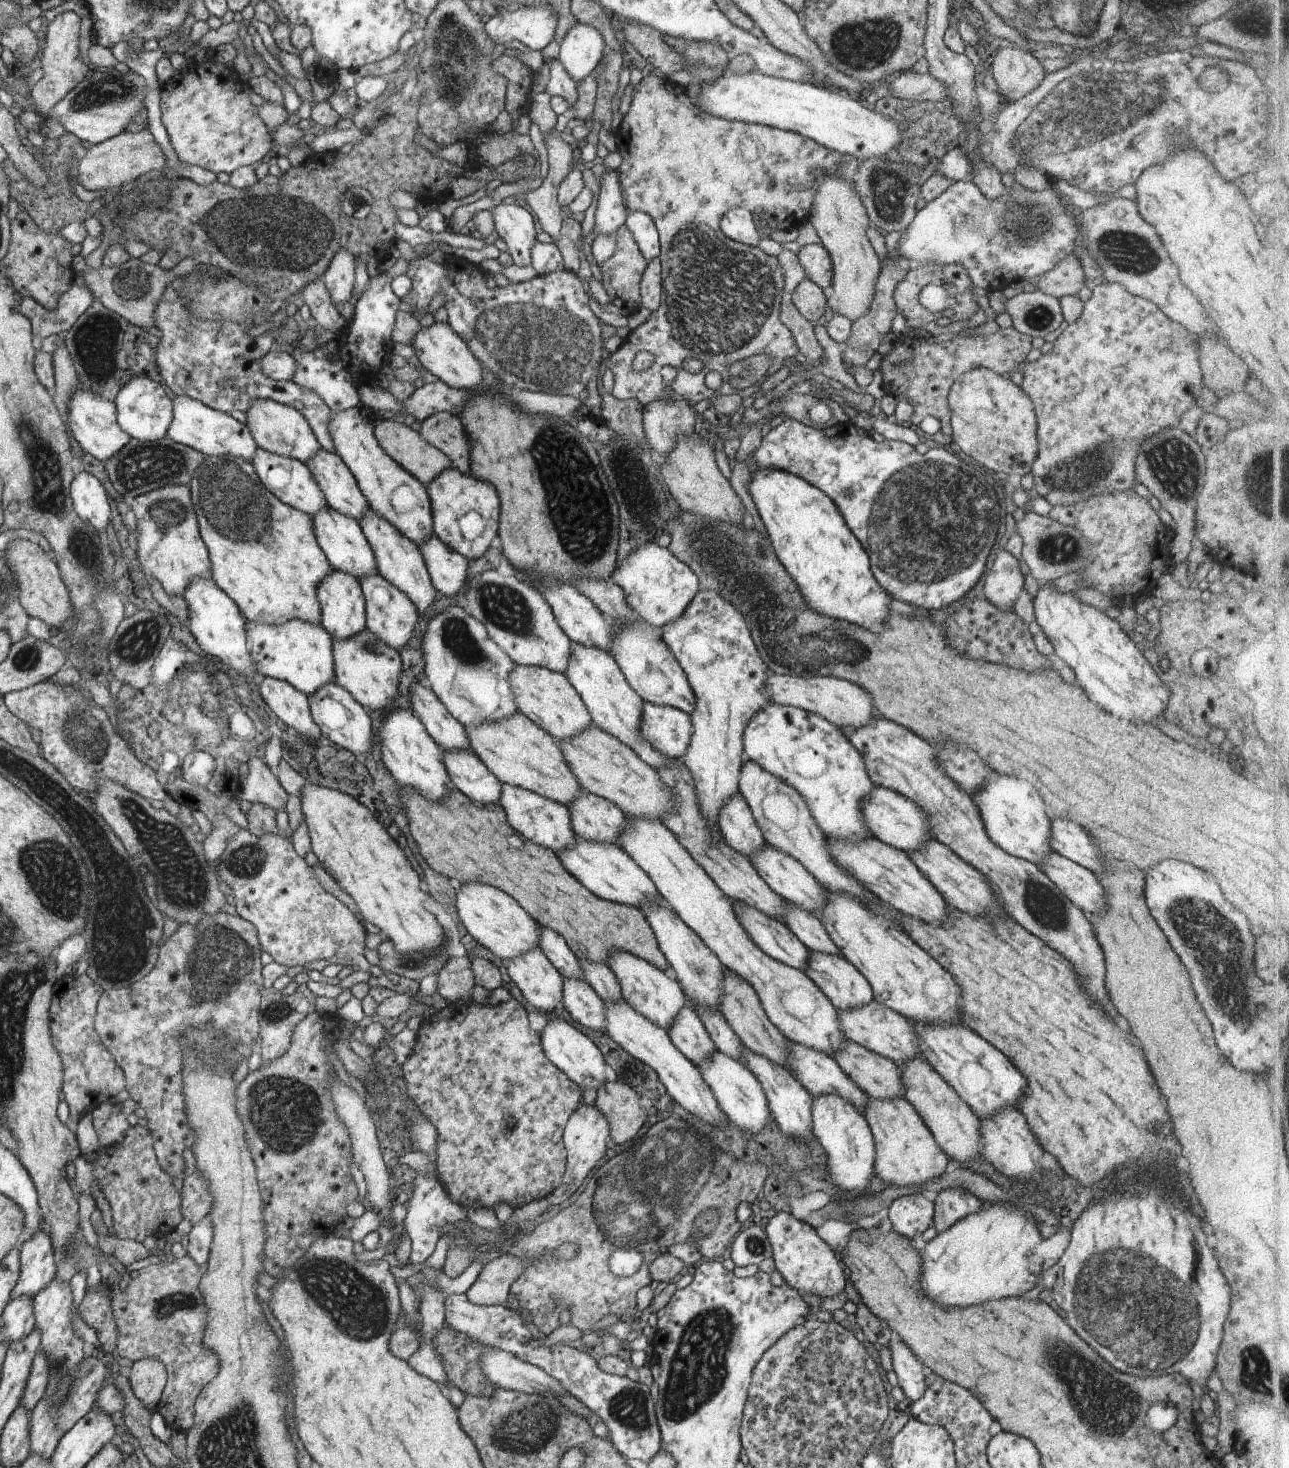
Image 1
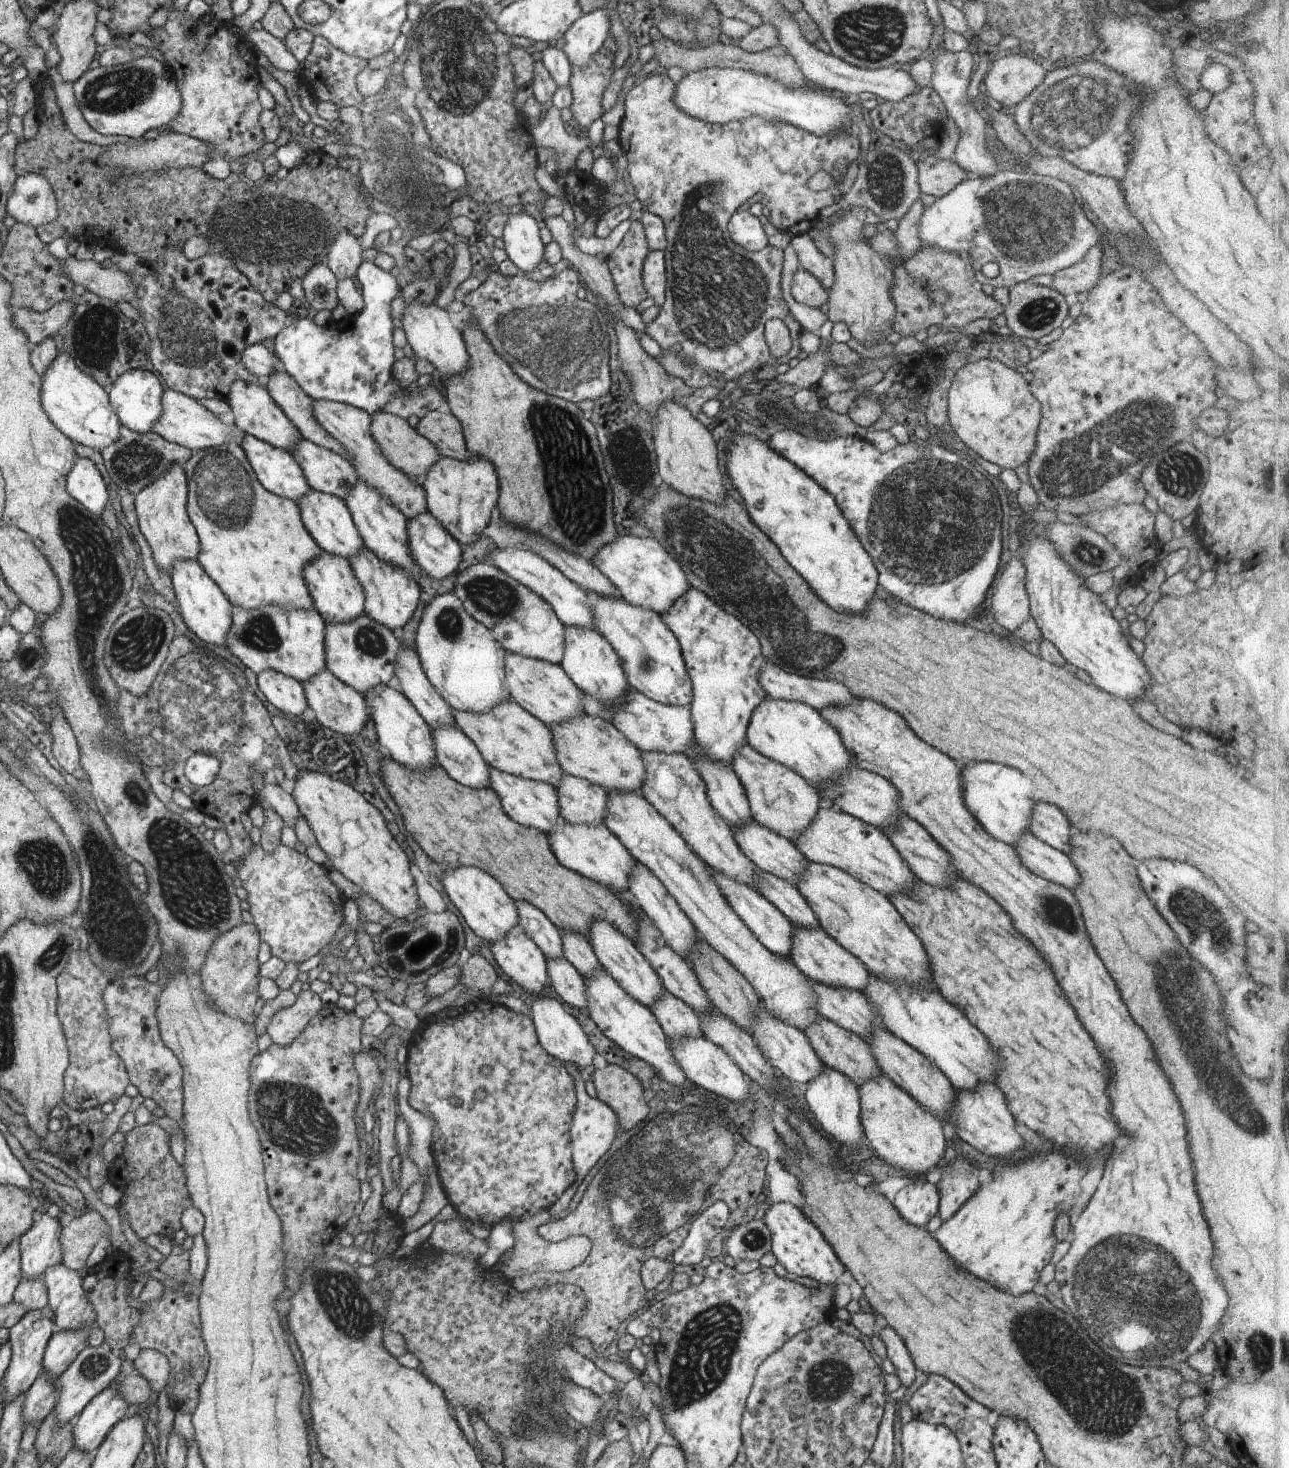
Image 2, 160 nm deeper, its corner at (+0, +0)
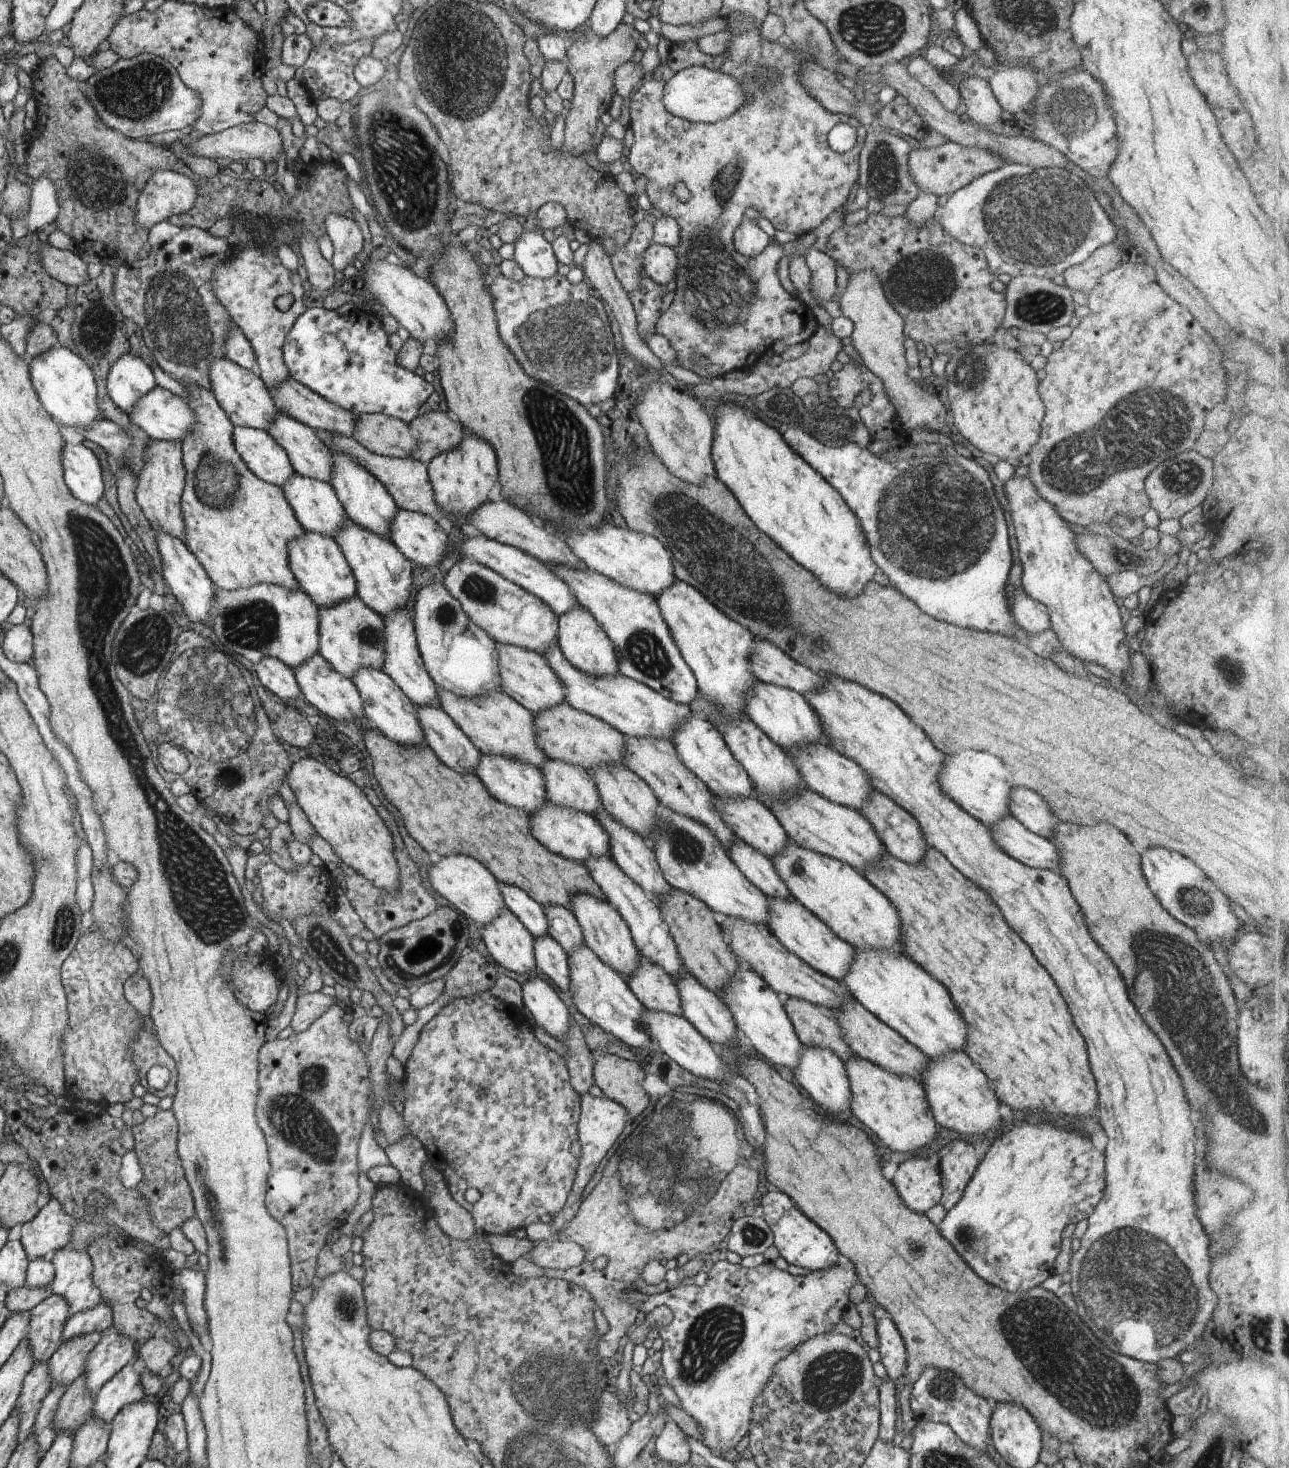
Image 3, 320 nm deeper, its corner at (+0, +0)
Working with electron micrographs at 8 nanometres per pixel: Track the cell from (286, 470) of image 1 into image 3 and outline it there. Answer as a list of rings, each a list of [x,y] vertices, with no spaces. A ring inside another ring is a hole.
[[[236,426],[233,441],[242,460],[262,480],[282,486],[296,474],[288,453],[265,430]]]

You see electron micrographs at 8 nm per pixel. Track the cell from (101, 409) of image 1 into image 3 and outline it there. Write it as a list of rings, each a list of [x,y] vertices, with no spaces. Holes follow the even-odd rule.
[[[52,347],[30,358],[33,387],[50,416],[68,427],[91,427],[96,419],[104,419],[97,401],[97,381],[91,365],[67,347]]]

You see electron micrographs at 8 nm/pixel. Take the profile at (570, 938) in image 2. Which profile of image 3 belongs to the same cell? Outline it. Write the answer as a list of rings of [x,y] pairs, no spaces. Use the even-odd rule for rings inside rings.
[[[547,904],[543,906],[543,911],[547,920],[547,933],[567,953],[584,945],[583,932],[569,908]]]

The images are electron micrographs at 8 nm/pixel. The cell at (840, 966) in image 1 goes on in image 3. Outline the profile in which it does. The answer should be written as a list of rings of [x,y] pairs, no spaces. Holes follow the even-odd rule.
[[[768,897],[767,924],[776,938],[800,960],[826,977],[842,981],[853,961],[854,947],[842,940],[827,924],[796,899]]]

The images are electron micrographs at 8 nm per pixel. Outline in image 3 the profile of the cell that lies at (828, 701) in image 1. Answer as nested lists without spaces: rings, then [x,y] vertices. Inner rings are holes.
[[[756,636],[754,638],[750,666],[756,680],[788,687],[804,696],[825,685],[820,674],[795,661],[774,643]]]

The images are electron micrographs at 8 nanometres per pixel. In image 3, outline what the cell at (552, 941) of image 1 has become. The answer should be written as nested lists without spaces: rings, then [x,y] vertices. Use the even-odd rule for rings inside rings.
[[[499,883],[499,887],[506,906],[514,912],[534,938],[547,933],[546,915],[541,904],[517,886]]]

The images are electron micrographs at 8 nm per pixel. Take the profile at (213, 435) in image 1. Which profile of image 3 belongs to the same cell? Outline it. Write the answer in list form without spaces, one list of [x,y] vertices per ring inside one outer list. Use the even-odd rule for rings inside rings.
[[[159,385],[141,396],[129,417],[150,439],[161,441],[181,442],[197,423],[195,412],[186,401]]]

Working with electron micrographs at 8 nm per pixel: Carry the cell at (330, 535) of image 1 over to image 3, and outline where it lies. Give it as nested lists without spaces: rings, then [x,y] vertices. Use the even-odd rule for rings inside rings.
[[[296,473],[281,487],[284,489],[289,503],[293,505],[293,511],[296,513],[297,519],[301,521],[301,525],[306,531],[314,531],[334,538],[346,522],[345,507],[338,500],[336,490],[328,481]]]

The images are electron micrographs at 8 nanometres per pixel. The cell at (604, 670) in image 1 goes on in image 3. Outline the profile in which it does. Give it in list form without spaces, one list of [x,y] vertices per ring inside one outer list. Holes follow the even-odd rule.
[[[580,604],[574,605],[558,617],[557,642],[570,664],[597,677],[618,673],[614,645],[606,631],[587,608]]]

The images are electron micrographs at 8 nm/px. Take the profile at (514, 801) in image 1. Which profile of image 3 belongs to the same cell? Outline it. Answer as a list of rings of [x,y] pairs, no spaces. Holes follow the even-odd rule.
[[[481,754],[474,772],[487,791],[500,802],[524,809],[529,815],[548,802],[545,780],[541,770],[530,763],[514,757],[495,754]]]

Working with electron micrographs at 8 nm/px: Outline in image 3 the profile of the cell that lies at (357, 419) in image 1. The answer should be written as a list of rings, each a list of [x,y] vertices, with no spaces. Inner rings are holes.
[[[293,377],[284,379],[283,383],[277,384],[277,387],[268,386],[267,388],[280,413],[284,412],[284,414],[310,425],[310,428],[317,430],[317,432],[324,430],[328,433],[340,433],[346,437],[352,436],[355,429],[355,415],[327,401],[325,397],[316,394],[311,388],[303,385]]]

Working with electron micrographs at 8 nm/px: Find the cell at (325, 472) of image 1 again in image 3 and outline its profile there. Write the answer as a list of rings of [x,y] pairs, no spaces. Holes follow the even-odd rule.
[[[278,412],[274,415],[273,423],[269,424],[267,432],[288,453],[296,473],[329,482],[333,474],[333,453],[318,436],[317,430],[284,412]]]

